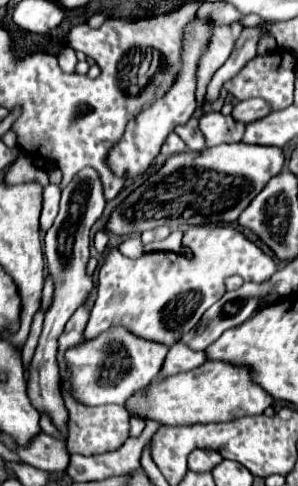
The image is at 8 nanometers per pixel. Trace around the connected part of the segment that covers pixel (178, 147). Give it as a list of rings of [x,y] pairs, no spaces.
[[[175,132],[167,136],[167,140],[163,142],[163,148],[161,148],[161,152],[163,152],[165,156],[173,156],[173,154],[179,154],[179,152],[185,152],[185,150],[187,150],[185,142],[183,142]]]

